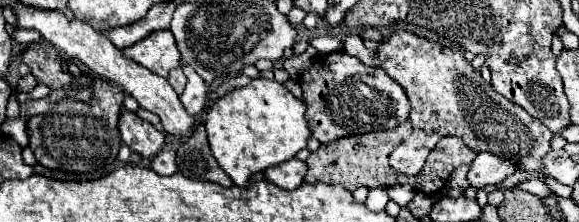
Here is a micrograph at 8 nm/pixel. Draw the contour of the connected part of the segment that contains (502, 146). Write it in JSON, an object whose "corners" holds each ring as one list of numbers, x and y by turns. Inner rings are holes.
{"corners":[[392,29,390,35,380,41,376,57,386,75,402,85,410,101,408,121,412,123,414,133,390,155,390,165,396,171,418,175,428,153,442,137,460,137,474,153,486,151,512,159,518,171,536,173,538,179,546,183,550,175,544,171,540,159,550,151,552,131,522,107,496,93,494,87,482,79,480,71,466,61,462,47,444,47,410,31]]}

